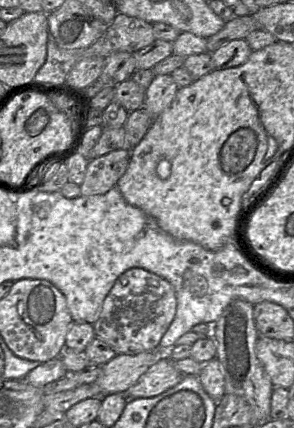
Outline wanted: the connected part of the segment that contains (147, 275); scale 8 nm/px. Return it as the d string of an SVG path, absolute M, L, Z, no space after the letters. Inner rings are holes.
M133 267L117 278L106 296L100 316L93 324L95 334L118 355L156 351L175 318L176 309L175 290L167 280L142 268Z

